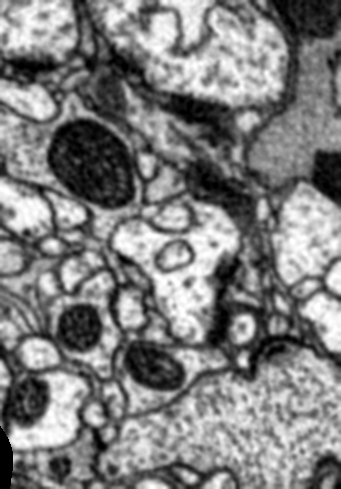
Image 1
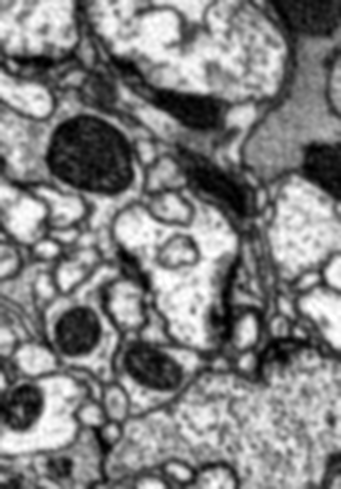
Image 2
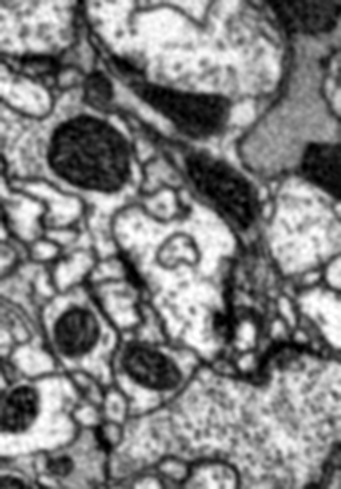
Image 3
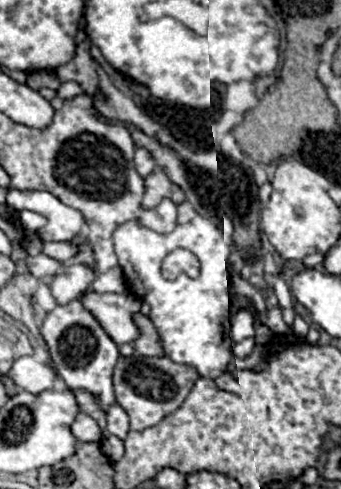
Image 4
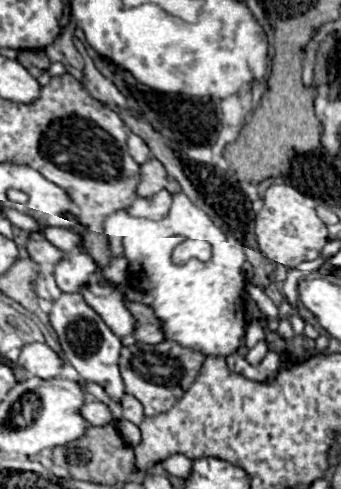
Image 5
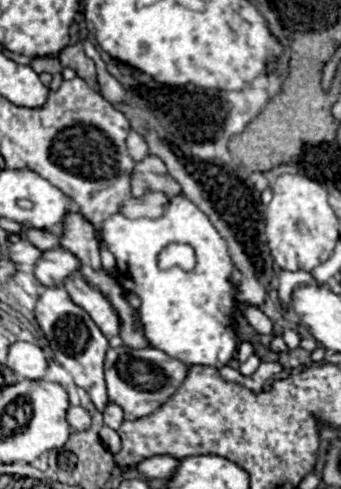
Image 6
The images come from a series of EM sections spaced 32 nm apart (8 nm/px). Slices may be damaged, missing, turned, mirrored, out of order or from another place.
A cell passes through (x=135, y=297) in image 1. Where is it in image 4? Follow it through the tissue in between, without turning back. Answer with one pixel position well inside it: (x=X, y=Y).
(x=116, y=313)

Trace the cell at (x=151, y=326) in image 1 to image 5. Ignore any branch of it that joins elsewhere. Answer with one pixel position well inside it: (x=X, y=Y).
(x=149, y=329)

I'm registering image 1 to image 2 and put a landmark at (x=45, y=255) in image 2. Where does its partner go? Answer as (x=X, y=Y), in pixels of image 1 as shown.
(x=48, y=252)

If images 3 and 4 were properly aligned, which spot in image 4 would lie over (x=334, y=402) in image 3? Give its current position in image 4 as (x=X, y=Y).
(x=332, y=388)

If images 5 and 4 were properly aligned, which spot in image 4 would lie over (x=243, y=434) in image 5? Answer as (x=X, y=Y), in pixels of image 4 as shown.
(x=236, y=446)

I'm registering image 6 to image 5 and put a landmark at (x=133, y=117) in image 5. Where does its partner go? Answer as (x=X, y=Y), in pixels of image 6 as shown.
(x=138, y=116)

